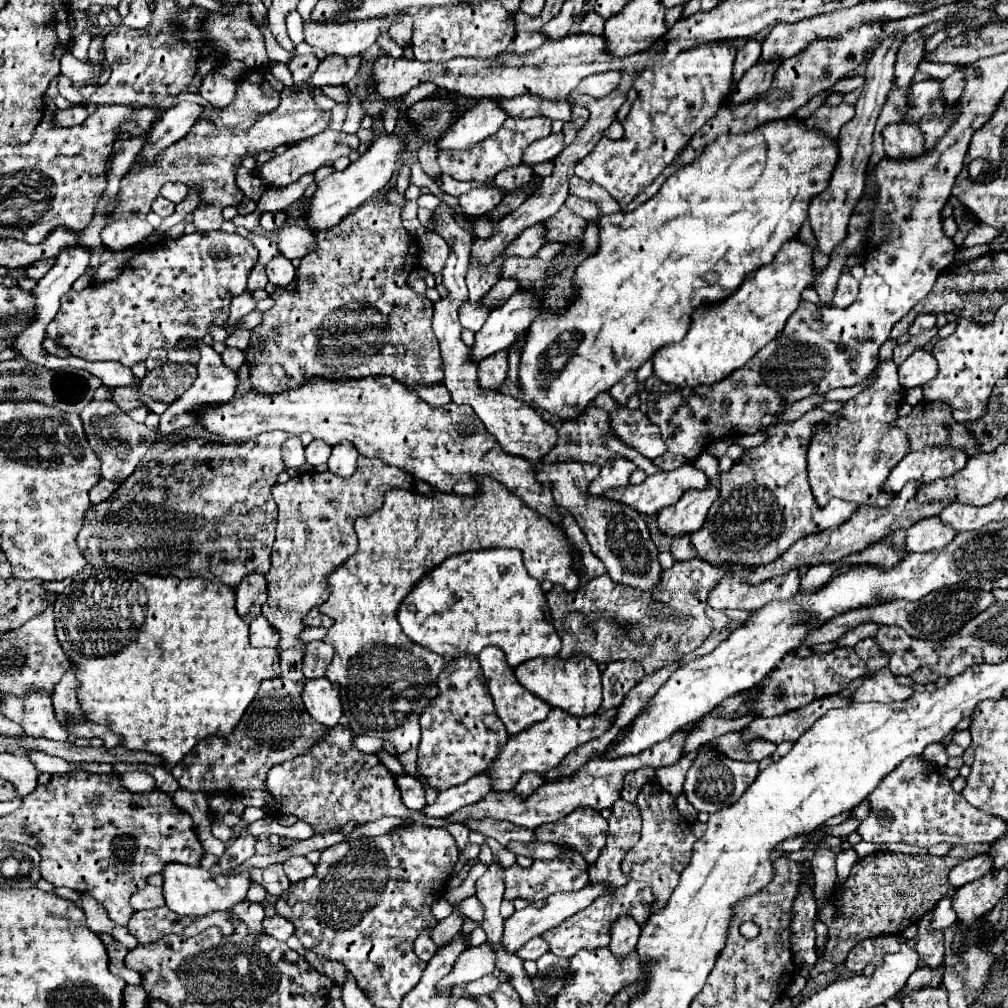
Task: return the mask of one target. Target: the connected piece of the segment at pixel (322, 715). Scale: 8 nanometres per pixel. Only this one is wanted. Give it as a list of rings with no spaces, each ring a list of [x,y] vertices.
[[[327,678],[307,680],[303,688],[303,702],[313,720],[325,726],[337,726],[341,718],[341,700],[339,684],[329,682]]]

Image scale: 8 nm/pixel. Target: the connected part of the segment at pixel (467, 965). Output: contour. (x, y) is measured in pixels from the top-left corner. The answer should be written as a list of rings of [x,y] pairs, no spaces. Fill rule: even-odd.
[[[489,942],[481,944],[481,946],[471,946],[467,948],[459,960],[455,962],[453,970],[439,980],[437,990],[451,990],[459,984],[467,984],[473,982],[485,974],[491,974],[495,970],[495,952],[493,946]]]

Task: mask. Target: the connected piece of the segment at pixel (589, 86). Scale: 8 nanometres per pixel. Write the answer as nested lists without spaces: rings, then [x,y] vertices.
[[[611,70],[611,72],[593,74],[593,76],[585,78],[585,80],[569,94],[569,100],[575,102],[575,98],[577,98],[579,94],[589,94],[589,96],[593,96],[593,98],[609,96],[609,94],[619,86],[621,76],[623,76],[621,70]]]

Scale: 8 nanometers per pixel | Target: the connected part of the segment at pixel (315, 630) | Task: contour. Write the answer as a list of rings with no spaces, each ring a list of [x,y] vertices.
[[[313,627],[305,629],[299,636],[302,643],[308,644],[312,641],[320,641],[327,634],[327,630],[322,627]]]

